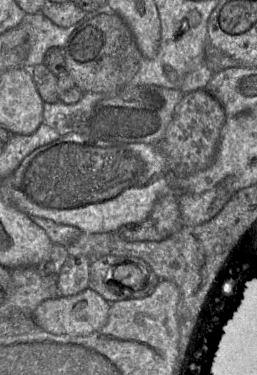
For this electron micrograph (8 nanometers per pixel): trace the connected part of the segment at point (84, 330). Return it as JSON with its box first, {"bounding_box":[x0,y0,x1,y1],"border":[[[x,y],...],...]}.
{"bounding_box":[32,288,110,335],"border":[[[86,288],[73,296],[47,299],[32,313],[36,327],[56,335],[88,335],[101,329],[108,318],[110,303],[95,291]]]}

